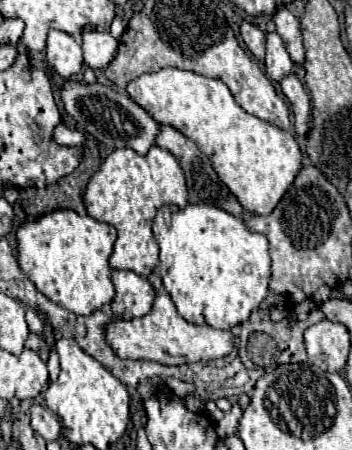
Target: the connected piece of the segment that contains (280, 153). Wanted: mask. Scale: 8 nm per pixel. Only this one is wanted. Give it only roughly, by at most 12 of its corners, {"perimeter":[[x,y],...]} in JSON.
{"perimeter":[[179,68],[127,94],[191,138],[247,212],[301,168],[295,136]]}

